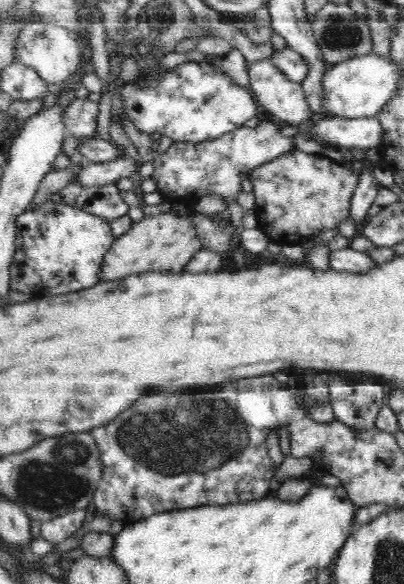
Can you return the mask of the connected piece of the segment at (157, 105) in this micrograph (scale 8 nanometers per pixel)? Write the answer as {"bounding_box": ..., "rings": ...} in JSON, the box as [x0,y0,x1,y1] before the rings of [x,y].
{"bounding_box":[120,61,257,142],"rings":[[[207,61],[203,62],[184,62],[165,73],[160,79],[151,81],[144,89],[139,89],[133,84],[124,84],[120,92],[125,118],[133,124],[137,130],[150,134],[159,132],[174,142],[207,142],[213,138],[219,138],[227,132],[239,128],[248,120],[257,117],[257,104],[253,99],[252,93],[235,84],[223,71],[217,69]]]}

